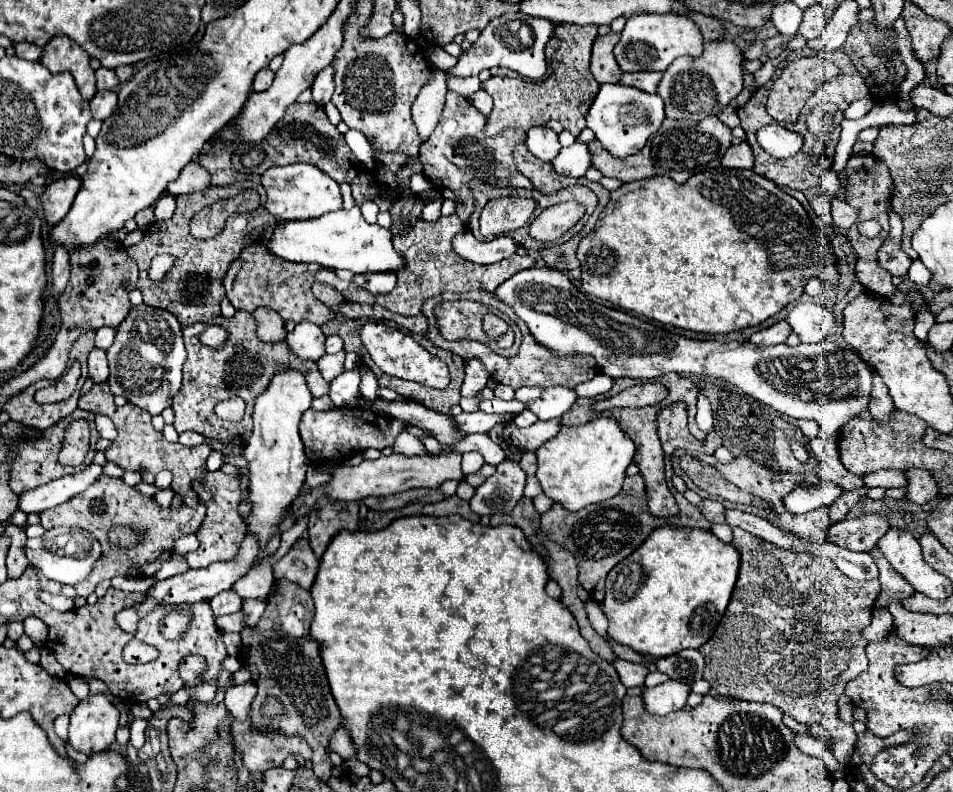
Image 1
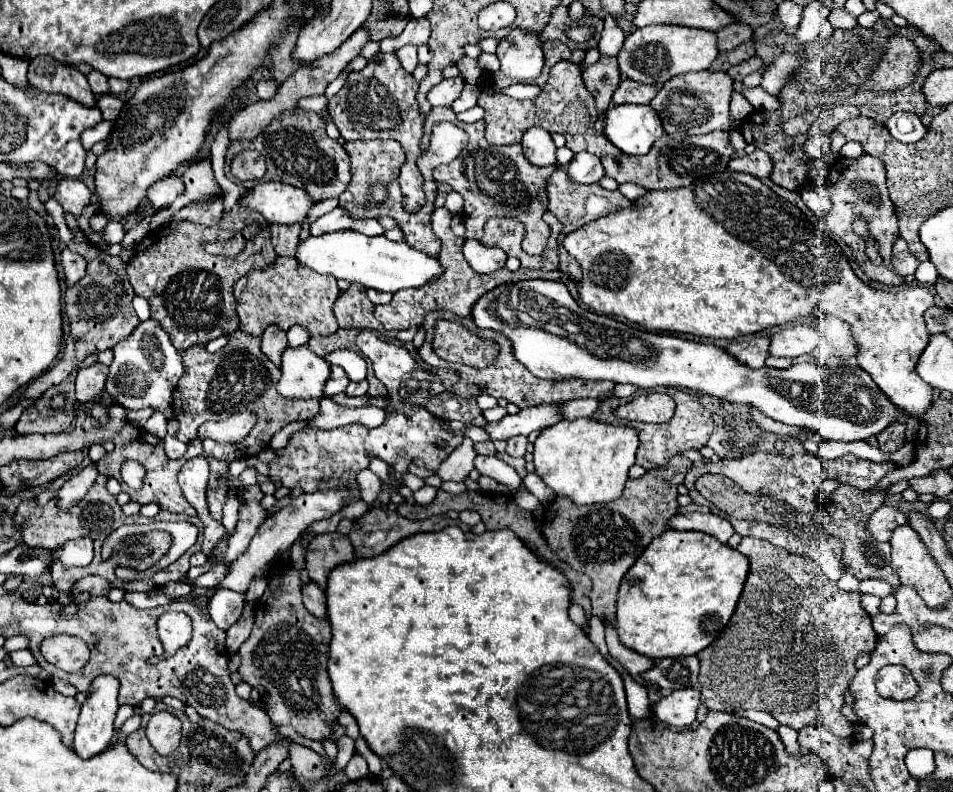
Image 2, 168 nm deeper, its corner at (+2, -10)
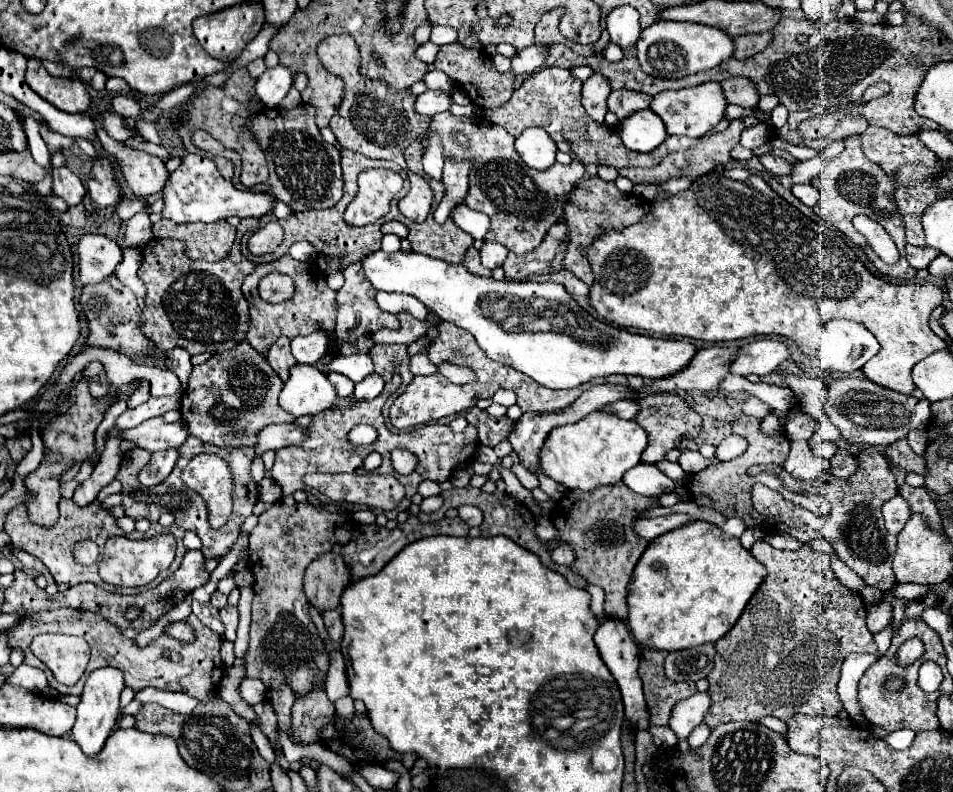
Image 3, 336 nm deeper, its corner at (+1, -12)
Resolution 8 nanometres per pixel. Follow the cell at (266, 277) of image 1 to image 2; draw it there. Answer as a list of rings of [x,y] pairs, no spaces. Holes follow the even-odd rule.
[[[279,256],[271,266],[263,270],[251,270],[241,276],[233,286],[233,296],[237,302],[239,328],[247,334],[261,336],[265,326],[277,324],[281,330],[291,326],[303,326],[311,336],[329,336],[337,332],[331,324],[331,294],[333,284],[329,276],[311,274],[311,270],[299,270],[295,258]]]

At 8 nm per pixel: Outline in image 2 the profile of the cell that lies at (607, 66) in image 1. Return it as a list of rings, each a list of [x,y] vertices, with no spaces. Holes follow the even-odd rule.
[[[601,56],[593,66],[583,70],[583,82],[587,90],[595,96],[595,104],[599,112],[605,112],[611,104],[613,92],[621,82],[621,72],[615,56]]]

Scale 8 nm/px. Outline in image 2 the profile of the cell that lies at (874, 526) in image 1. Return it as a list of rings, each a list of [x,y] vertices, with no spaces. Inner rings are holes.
[[[881,506],[879,510],[875,510],[867,522],[867,532],[871,534],[871,538],[879,540],[879,542],[887,542],[891,538],[891,532],[901,526],[905,520],[905,516],[893,508],[893,506]]]

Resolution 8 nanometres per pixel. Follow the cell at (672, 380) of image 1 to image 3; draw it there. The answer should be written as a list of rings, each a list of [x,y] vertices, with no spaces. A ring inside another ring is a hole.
[[[674,392],[670,394],[646,394],[642,400],[640,400],[640,416],[636,416],[636,422],[646,430],[648,434],[648,446],[642,454],[642,460],[648,462],[648,464],[656,464],[660,460],[664,460],[664,454],[672,448],[678,448],[680,446],[680,440],[684,436],[690,436],[690,438],[698,438],[700,434],[700,424],[702,424],[702,418]]]

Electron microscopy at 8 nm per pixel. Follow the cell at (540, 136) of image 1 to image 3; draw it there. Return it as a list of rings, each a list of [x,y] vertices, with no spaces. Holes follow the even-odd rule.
[[[528,128],[524,130],[514,144],[520,158],[536,170],[546,170],[556,162],[556,144],[542,128]]]

